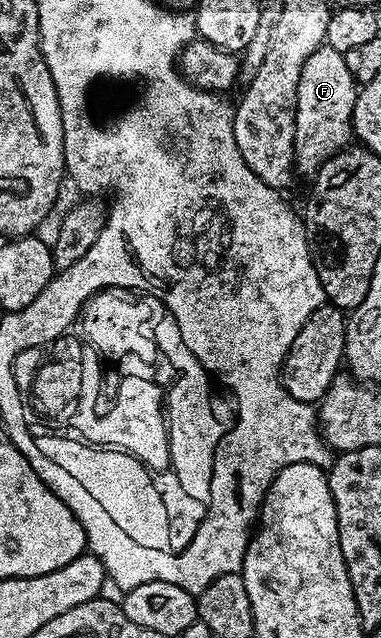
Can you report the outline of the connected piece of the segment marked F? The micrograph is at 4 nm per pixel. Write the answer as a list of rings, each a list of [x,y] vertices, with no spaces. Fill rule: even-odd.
[[[322,44],[307,56],[299,76],[293,165],[298,175],[312,176],[333,154],[348,147],[353,132],[353,109],[359,83],[347,69],[347,60],[335,48]]]

